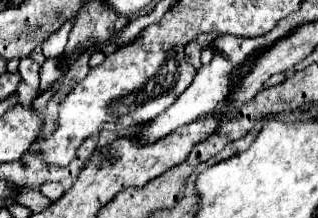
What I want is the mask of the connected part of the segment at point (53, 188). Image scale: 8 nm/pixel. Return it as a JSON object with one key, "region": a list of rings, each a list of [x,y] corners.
{"region":[[[47,182],[40,187],[43,195],[47,196],[52,202],[58,200],[64,193],[64,188],[56,182]]]}

